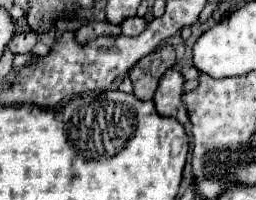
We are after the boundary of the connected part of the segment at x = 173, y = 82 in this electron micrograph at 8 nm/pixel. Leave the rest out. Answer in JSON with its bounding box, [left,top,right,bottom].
[154,68,188,124]

